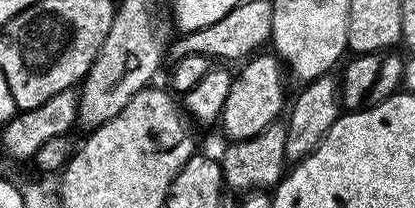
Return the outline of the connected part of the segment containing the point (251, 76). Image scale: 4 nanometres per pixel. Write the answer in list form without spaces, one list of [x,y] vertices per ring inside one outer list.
[[[267,53],[246,61],[241,66],[243,67],[241,75],[238,73],[233,79],[233,87],[219,119],[220,125],[225,125],[225,134],[229,137],[230,143],[246,142],[267,132],[267,128],[278,125],[280,118],[277,117],[281,113],[282,115],[286,113],[285,78],[287,79],[287,70],[281,58]]]

